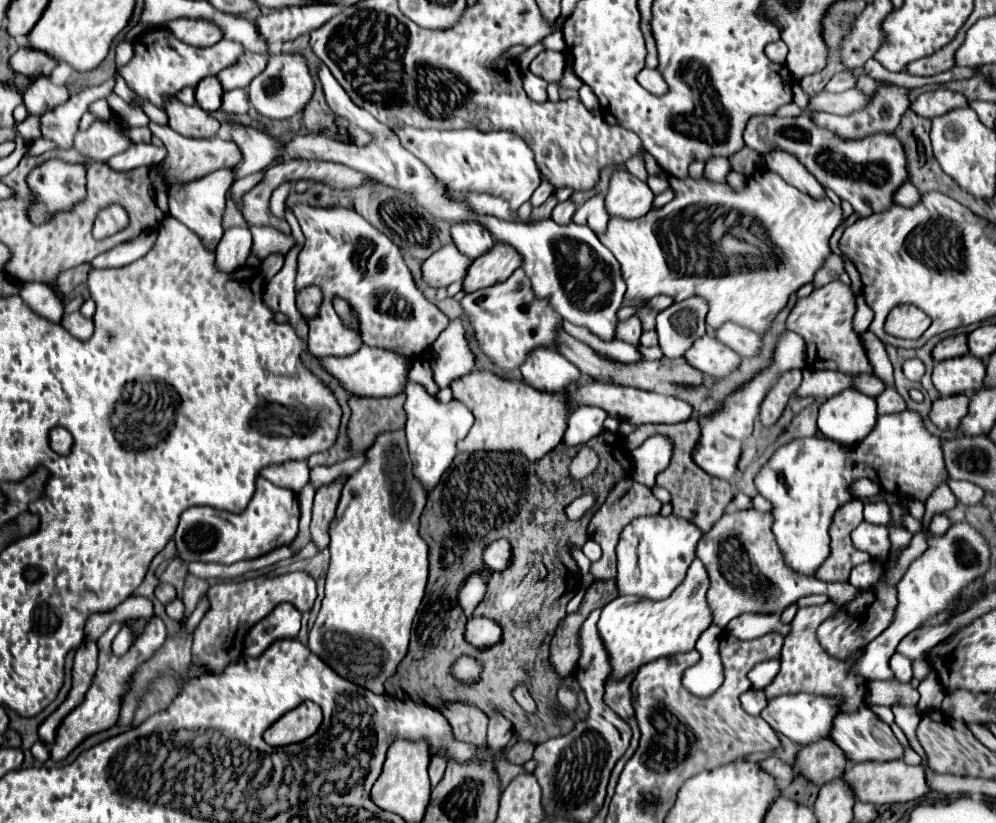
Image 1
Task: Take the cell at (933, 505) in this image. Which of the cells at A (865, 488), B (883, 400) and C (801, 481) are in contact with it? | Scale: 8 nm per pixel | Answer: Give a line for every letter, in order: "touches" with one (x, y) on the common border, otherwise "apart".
A: apart
B: apart
C: touches (934, 490)

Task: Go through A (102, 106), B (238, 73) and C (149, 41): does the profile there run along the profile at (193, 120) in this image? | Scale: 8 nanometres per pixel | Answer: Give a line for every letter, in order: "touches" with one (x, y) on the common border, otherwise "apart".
A: apart
B: apart
C: touches (167, 100)

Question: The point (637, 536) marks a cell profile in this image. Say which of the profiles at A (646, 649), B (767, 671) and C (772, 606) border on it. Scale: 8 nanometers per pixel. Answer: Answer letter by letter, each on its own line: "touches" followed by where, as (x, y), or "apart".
A: touches (664, 598)
B: apart
C: touches (696, 546)

